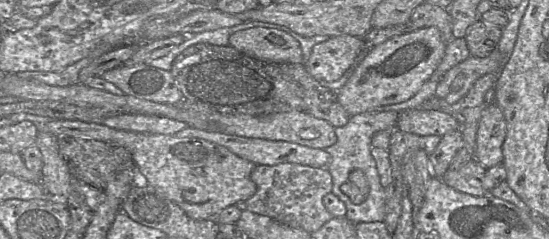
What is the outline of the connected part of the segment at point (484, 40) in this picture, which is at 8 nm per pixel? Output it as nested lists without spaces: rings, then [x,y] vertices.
[[[479,19],[471,24],[464,36],[470,55],[487,57],[498,45],[502,35],[501,29]]]

